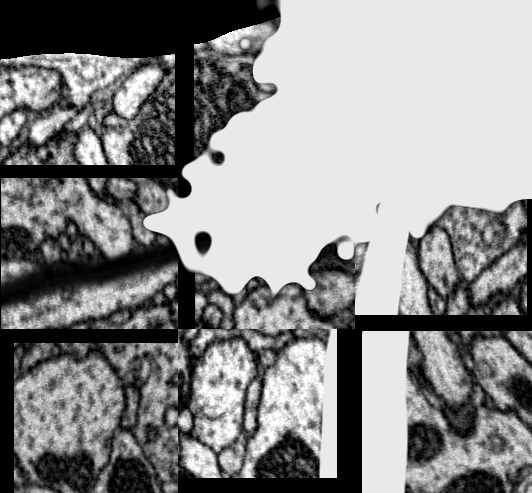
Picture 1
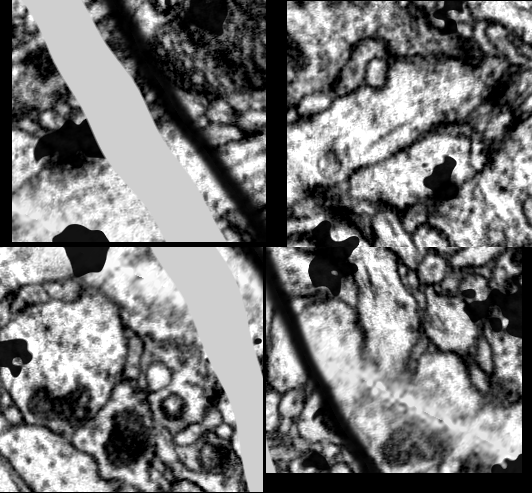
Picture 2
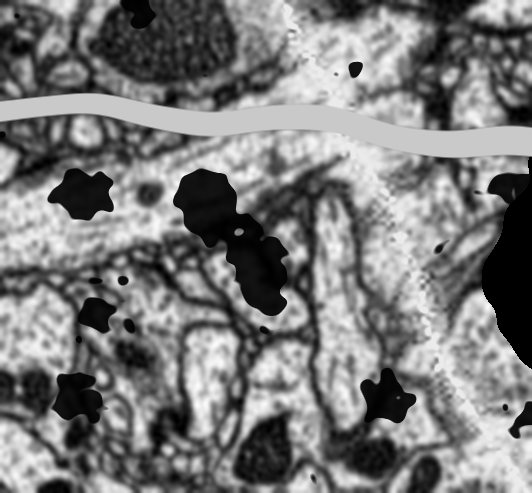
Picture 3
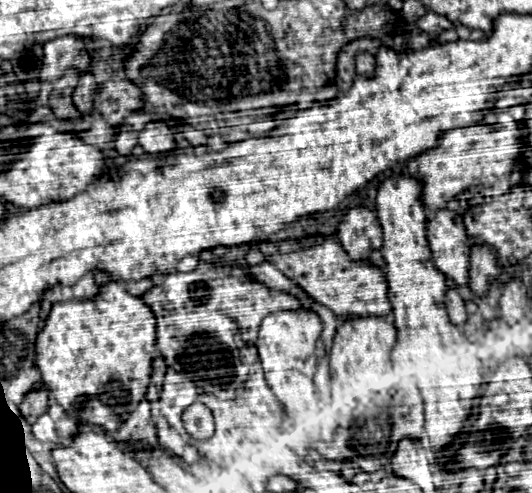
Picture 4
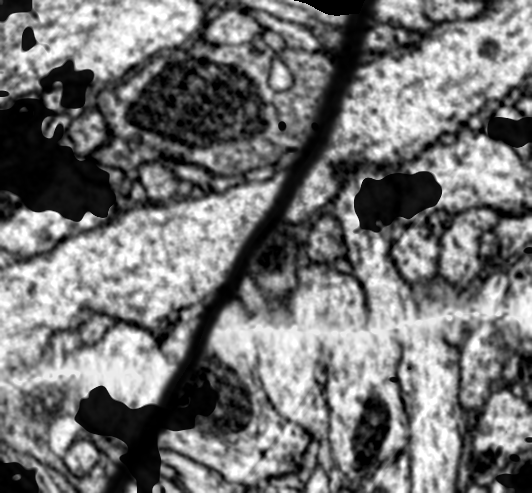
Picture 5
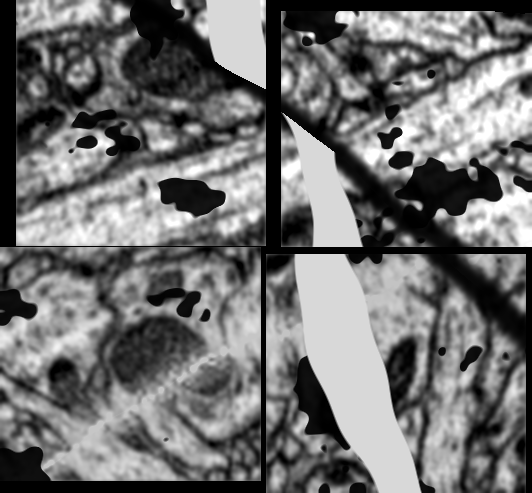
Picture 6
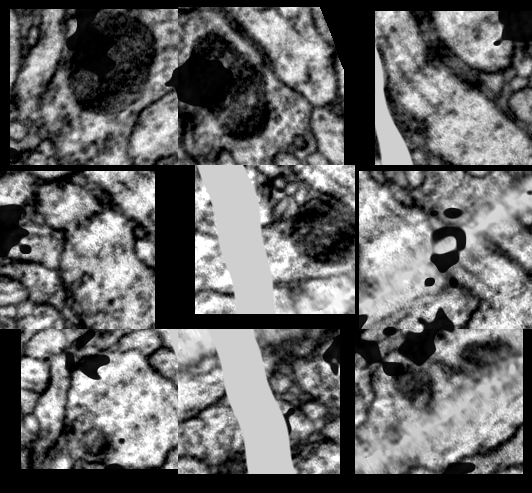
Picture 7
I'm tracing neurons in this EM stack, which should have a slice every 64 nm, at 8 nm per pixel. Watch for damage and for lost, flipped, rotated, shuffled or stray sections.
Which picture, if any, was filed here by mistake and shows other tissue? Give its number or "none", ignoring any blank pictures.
none

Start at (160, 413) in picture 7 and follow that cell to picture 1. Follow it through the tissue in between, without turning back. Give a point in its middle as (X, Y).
(61, 419)

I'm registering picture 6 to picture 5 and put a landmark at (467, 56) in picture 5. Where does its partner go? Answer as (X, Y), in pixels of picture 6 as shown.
(510, 93)

